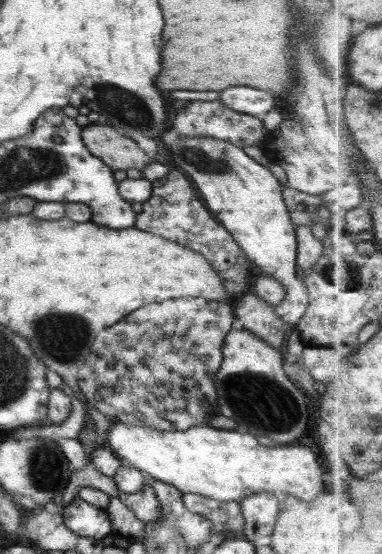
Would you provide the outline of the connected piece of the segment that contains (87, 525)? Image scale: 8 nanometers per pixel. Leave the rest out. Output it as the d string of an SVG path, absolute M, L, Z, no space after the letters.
M76 496L64 507L63 524L76 536L103 538L112 535L105 509L96 508Z

